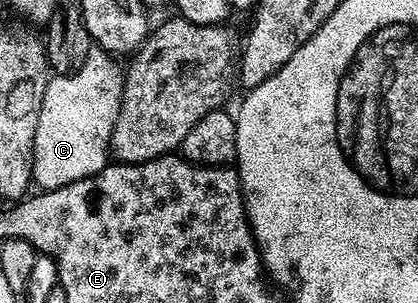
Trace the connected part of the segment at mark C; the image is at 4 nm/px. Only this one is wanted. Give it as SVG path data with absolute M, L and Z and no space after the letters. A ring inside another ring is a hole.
M94 45L79 71L49 78L34 133L32 177L39 190L65 187L96 175L109 164L113 127L123 99L123 76L115 63L113 56Z

